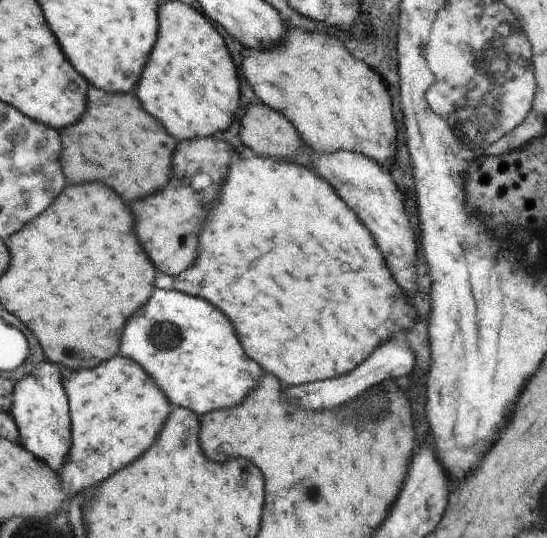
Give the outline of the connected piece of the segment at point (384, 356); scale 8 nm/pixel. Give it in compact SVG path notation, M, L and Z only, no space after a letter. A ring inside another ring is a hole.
M390 340L386 344L382 344L368 360L364 360L356 370L352 370L350 374L338 376L334 380L324 380L324 382L312 382L312 384L302 384L302 386L294 386L288 388L288 400L290 398L298 398L298 402L306 408L306 410L332 410L336 406L342 406L346 402L352 402L354 398L362 396L362 392L374 388L376 384L384 382L388 379L396 379L398 376L406 376L414 366L414 354L406 348L402 348L402 364L400 364L400 346Z

